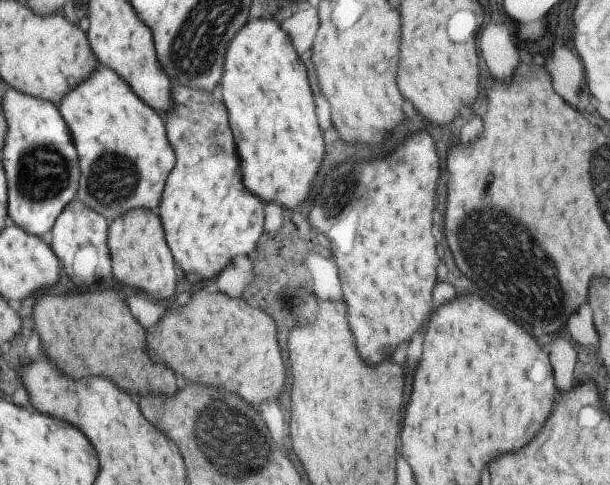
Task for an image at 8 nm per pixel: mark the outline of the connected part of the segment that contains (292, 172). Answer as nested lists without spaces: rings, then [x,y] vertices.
[[[256,20],[250,22],[248,26],[244,26],[244,30],[240,30],[240,38],[236,38],[236,42],[232,42],[232,54],[228,54],[228,74],[224,74],[224,86],[222,88],[222,98],[224,98],[224,106],[228,106],[228,110],[232,110],[232,130],[236,130],[236,142],[240,142],[240,158],[244,158],[244,186],[248,186],[248,190],[256,196],[260,196],[262,202],[278,203],[281,207],[298,208],[308,200],[308,194],[312,190],[314,178],[320,170],[320,164],[324,160],[324,138],[322,138],[322,130],[318,128],[318,118],[316,118],[316,104],[312,98],[312,90],[308,84],[308,76],[306,76],[306,68],[304,64],[298,60],[288,34],[274,22],[274,20]]]

